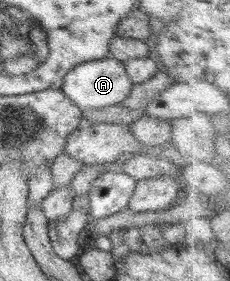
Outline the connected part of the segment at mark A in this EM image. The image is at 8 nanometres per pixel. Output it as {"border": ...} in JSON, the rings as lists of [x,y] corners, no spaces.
{"border":[[[109,57],[74,66],[64,77],[60,90],[83,111],[119,105],[129,96],[133,86],[123,63]]]}

